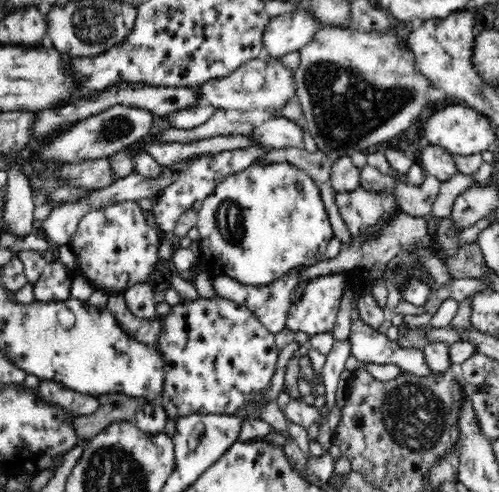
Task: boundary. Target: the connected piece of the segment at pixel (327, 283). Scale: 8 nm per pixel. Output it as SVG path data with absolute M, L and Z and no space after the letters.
M352 269L337 271L328 275L320 275L307 283L305 292L302 294L299 302L292 304L288 311L288 319L286 319L286 330L293 329L296 332L304 332L307 335L324 333L332 331L338 319L338 311L340 311L340 301L346 295L346 291L353 289L359 297L364 295L362 292L362 284L364 282L374 281L372 277L365 277L361 273L361 269Z

